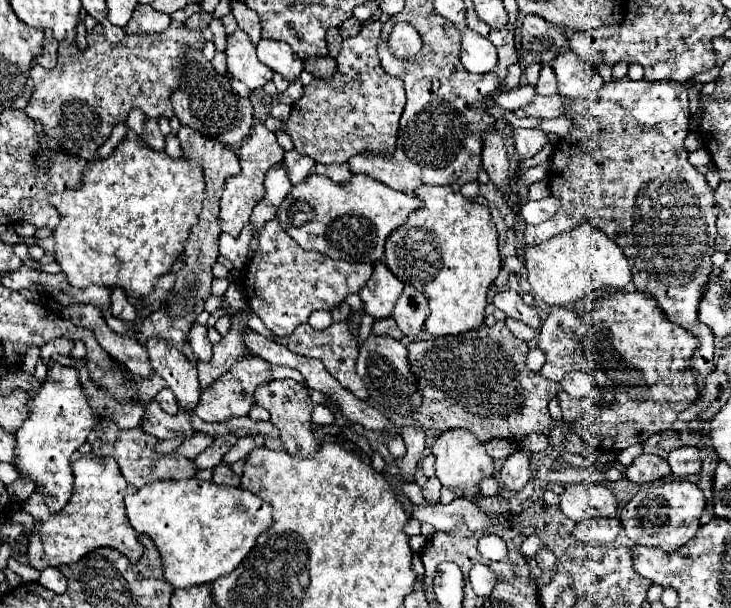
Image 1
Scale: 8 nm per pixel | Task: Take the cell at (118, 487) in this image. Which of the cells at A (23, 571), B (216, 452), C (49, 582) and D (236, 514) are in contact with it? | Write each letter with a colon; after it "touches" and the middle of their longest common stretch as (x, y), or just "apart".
A: touches (34, 567)
B: apart
C: touches (48, 567)
D: touches (126, 513)

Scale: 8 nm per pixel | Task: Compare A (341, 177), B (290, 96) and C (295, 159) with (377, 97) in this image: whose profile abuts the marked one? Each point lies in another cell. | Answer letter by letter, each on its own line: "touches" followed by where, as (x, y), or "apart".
A: touches (332, 163)
B: touches (300, 96)
C: touches (305, 155)

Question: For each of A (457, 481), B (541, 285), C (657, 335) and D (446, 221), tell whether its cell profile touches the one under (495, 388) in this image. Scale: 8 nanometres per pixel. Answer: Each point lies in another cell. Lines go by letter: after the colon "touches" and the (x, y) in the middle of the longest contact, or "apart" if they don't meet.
A: touches (465, 430)
B: apart
C: touches (548, 378)
D: touches (460, 333)

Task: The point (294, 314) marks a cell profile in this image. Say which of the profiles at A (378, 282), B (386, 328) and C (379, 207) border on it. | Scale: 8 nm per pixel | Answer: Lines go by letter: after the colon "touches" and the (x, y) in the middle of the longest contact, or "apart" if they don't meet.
A: touches (367, 279)
B: apart
C: touches (316, 251)

